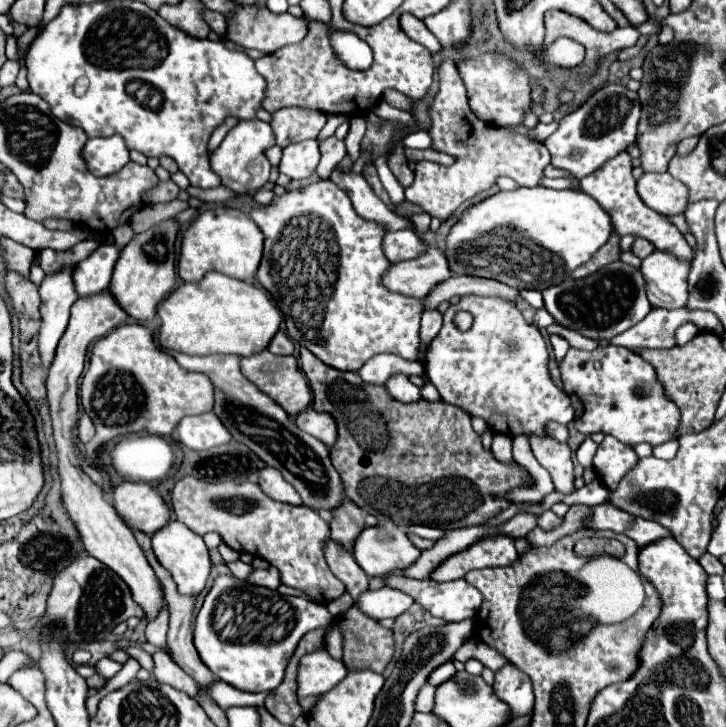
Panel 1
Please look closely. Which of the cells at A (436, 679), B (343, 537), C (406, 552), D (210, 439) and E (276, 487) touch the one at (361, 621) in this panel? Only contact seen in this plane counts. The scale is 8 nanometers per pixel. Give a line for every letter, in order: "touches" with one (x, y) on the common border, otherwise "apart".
A: apart
B: apart
C: apart
D: apart
E: apart

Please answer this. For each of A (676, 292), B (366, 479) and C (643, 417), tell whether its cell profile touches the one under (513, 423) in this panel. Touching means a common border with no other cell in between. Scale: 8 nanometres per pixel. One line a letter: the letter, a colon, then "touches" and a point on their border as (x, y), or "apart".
A: apart
B: touches (456, 406)
C: touches (571, 402)

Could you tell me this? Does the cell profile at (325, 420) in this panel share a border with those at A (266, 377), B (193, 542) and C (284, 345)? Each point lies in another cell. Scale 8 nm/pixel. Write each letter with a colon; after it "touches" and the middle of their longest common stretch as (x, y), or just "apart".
A: touches (301, 411)
B: apart
C: apart

